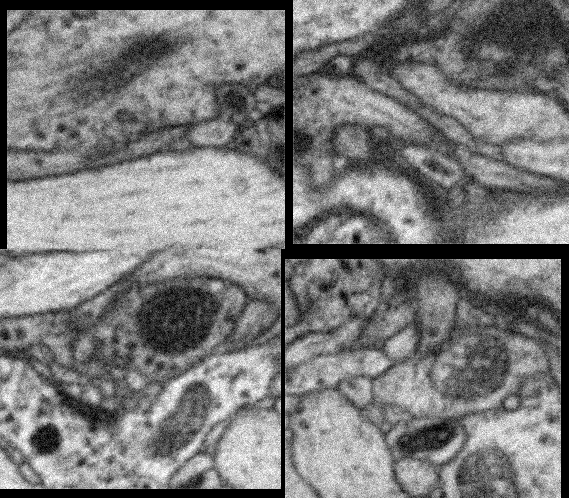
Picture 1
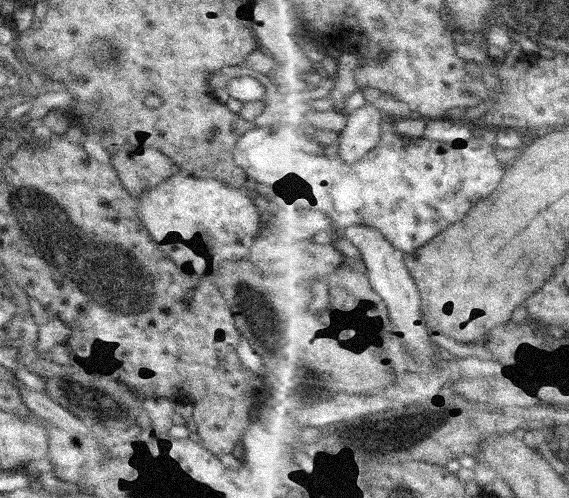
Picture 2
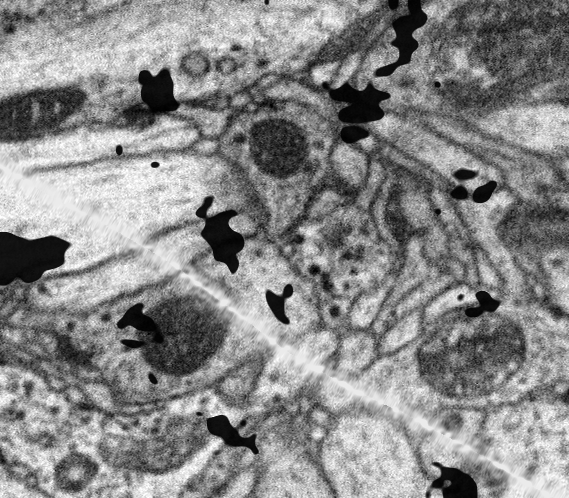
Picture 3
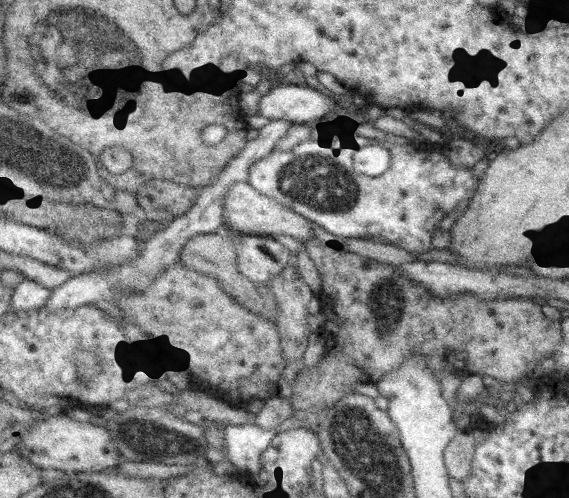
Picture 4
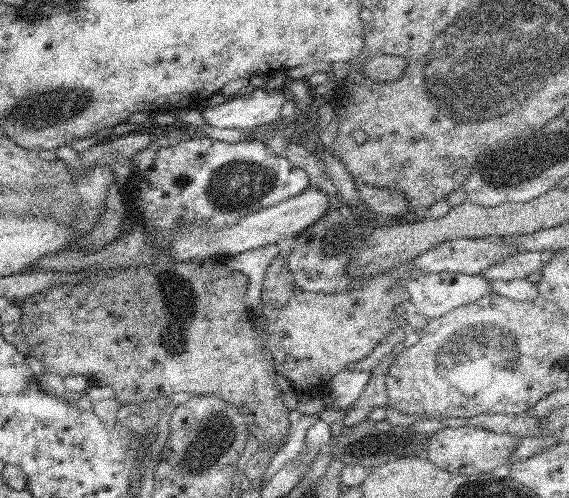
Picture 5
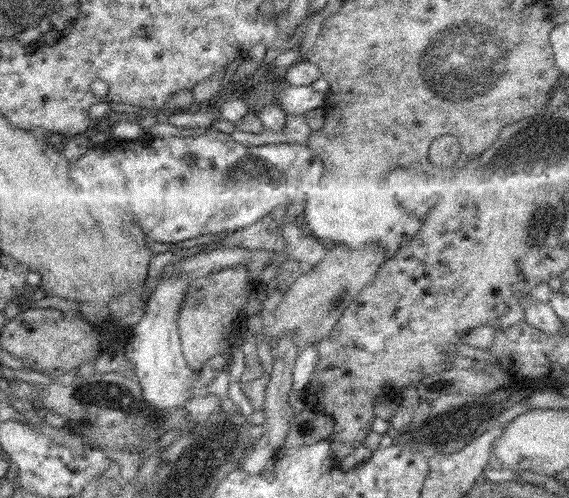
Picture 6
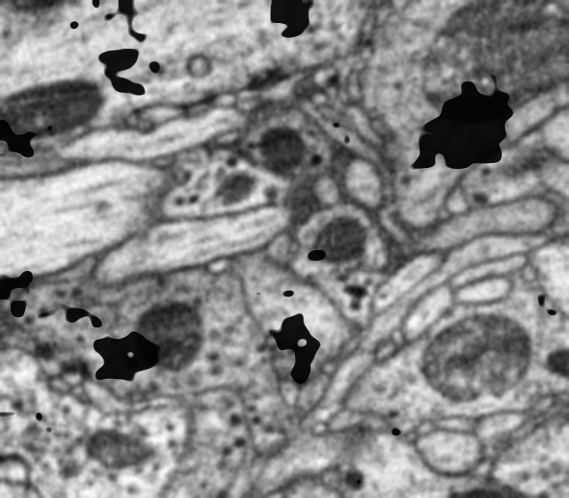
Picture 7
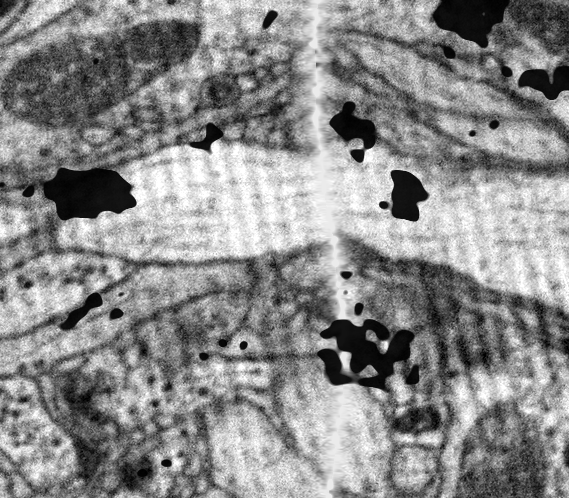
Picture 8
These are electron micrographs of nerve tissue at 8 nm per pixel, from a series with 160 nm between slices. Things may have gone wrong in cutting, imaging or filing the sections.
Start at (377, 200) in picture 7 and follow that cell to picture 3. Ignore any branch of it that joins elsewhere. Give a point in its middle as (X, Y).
(349, 164)

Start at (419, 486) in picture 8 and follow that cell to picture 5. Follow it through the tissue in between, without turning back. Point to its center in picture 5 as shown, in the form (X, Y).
(467, 451)

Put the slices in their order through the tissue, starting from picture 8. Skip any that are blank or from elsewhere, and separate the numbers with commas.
8, 1, 3, 7, 5, 4, 6, 2

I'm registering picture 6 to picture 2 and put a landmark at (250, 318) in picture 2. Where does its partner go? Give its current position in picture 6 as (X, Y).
(327, 325)

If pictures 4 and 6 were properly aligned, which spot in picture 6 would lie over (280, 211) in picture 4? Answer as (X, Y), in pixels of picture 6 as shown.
(297, 209)

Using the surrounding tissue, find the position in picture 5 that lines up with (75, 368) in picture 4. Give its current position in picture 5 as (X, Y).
(493, 368)

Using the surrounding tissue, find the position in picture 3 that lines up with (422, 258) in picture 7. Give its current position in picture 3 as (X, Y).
(416, 255)

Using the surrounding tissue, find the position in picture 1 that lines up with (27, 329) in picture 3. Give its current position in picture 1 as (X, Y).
(17, 317)

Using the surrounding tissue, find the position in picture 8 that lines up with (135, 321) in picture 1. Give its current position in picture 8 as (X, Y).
(139, 338)

